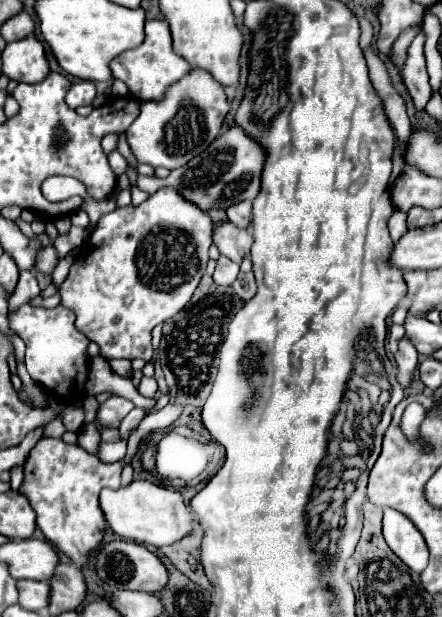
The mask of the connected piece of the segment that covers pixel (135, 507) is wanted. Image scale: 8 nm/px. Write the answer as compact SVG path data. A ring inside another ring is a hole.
M134 480L130 486L120 490L102 490L100 506L104 510L108 528L112 528L120 538L140 542L146 546L162 548L170 546L192 532L192 514L184 506L184 498L178 490L152 484L148 480ZM104 498L110 506L104 506Z

